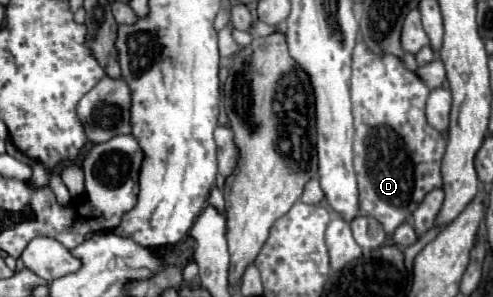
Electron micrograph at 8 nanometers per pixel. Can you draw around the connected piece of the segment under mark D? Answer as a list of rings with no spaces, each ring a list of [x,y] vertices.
[[[359,42],[353,52],[353,76],[351,76],[351,102],[355,118],[355,172],[359,184],[359,212],[377,218],[383,224],[387,236],[403,224],[433,188],[441,188],[441,160],[445,154],[445,138],[425,120],[425,102],[429,88],[421,78],[409,72],[399,58],[377,56],[365,50]]]

